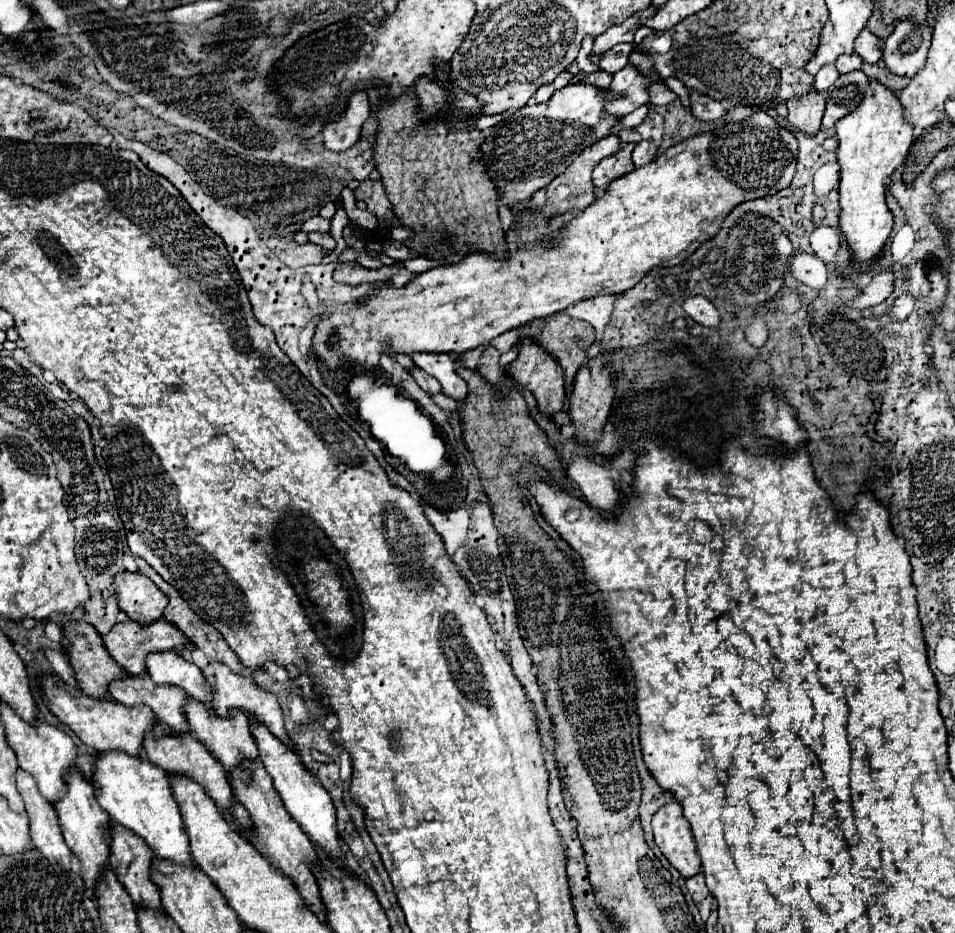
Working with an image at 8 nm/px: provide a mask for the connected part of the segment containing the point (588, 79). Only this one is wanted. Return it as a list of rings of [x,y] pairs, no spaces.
[[[594,71],[594,73],[578,73],[572,77],[572,83],[590,83],[600,89],[606,89],[612,81],[612,75],[606,71]]]

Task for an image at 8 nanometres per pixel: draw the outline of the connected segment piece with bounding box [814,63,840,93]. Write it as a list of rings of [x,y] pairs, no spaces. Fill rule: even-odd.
[[[830,63],[830,65],[824,65],[818,73],[816,73],[816,83],[814,83],[814,87],[822,93],[822,91],[826,91],[836,79],[838,79],[838,69],[836,69],[836,65],[834,63]]]

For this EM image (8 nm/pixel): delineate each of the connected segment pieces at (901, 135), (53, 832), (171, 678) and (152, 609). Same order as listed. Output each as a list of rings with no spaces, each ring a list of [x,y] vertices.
[[[870,77],[870,85],[864,93],[864,99],[862,103],[846,117],[842,117],[836,125],[836,133],[838,133],[838,139],[840,139],[840,145],[838,145],[838,161],[840,161],[840,205],[842,205],[842,215],[840,215],[840,231],[846,235],[846,241],[848,241],[848,247],[854,255],[854,261],[858,267],[868,267],[872,265],[880,253],[882,253],[882,247],[892,231],[892,213],[888,211],[886,207],[886,187],[884,187],[884,179],[888,179],[894,169],[898,165],[904,163],[904,157],[914,141],[914,135],[912,135],[912,125],[904,119],[904,107],[900,105],[900,99],[898,95],[888,89],[886,85],[882,85],[878,79]]]
[[[18,769],[16,783],[18,783],[18,791],[24,799],[26,811],[28,811],[30,837],[32,837],[34,847],[46,859],[62,865],[64,869],[70,869],[72,853],[70,853],[68,845],[64,843],[54,805],[40,795],[38,785],[36,785],[34,777],[30,777],[30,773]]]
[[[174,651],[150,653],[146,657],[146,669],[148,675],[154,679],[154,683],[178,685],[192,699],[210,705],[210,685],[206,685],[202,671],[194,663],[186,661],[182,655]]]
[[[122,571],[114,577],[120,609],[138,623],[152,623],[162,617],[168,597],[142,573]]]

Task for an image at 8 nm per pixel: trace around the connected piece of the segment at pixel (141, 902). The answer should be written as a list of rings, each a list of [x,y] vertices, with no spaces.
[[[110,823],[110,867],[114,869],[118,881],[124,885],[124,889],[128,891],[128,895],[132,897],[132,901],[138,907],[162,911],[160,889],[150,879],[152,849],[148,849],[148,845],[146,845],[146,841],[142,841],[142,837],[130,833],[130,829],[126,829],[118,823]]]

